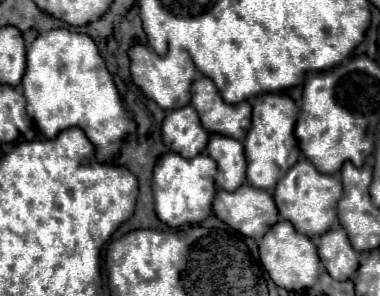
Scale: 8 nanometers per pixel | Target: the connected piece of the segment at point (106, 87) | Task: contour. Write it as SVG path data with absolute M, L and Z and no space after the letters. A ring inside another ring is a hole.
M68 28L38 34L26 52L22 90L28 102L28 116L46 138L56 138L66 128L82 128L96 148L98 162L114 162L124 138L136 130L134 116L126 112L112 74L88 34Z

